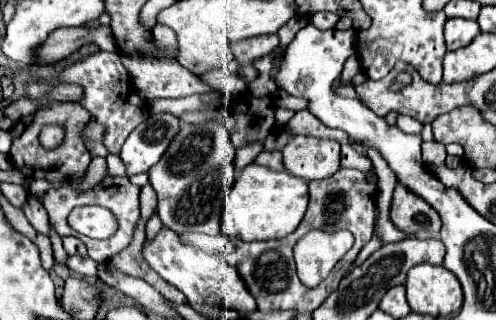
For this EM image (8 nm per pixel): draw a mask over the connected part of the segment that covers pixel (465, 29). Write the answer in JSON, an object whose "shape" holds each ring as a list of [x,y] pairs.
{"shape":[[[462,18],[446,20],[444,36],[446,36],[446,48],[448,50],[458,50],[462,46],[468,46],[478,34],[480,34],[480,28],[478,28],[476,20],[474,22],[462,20]]]}

